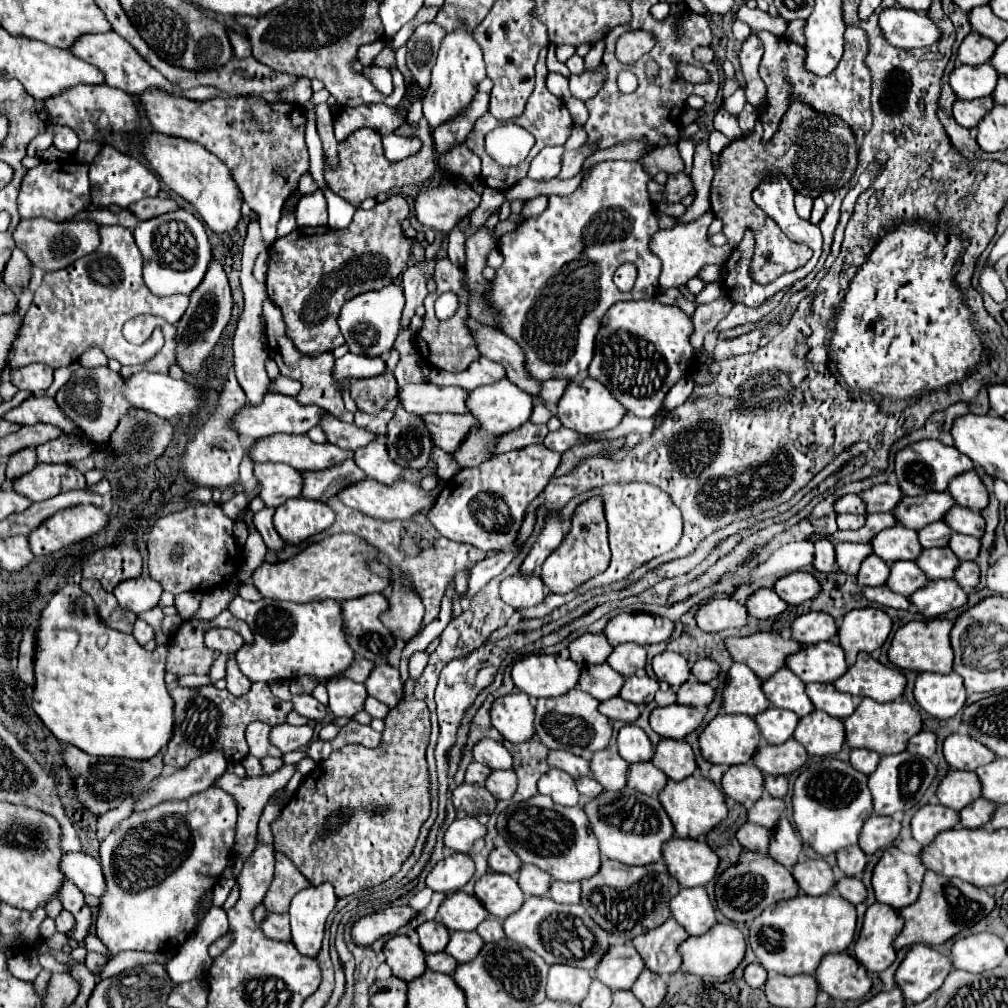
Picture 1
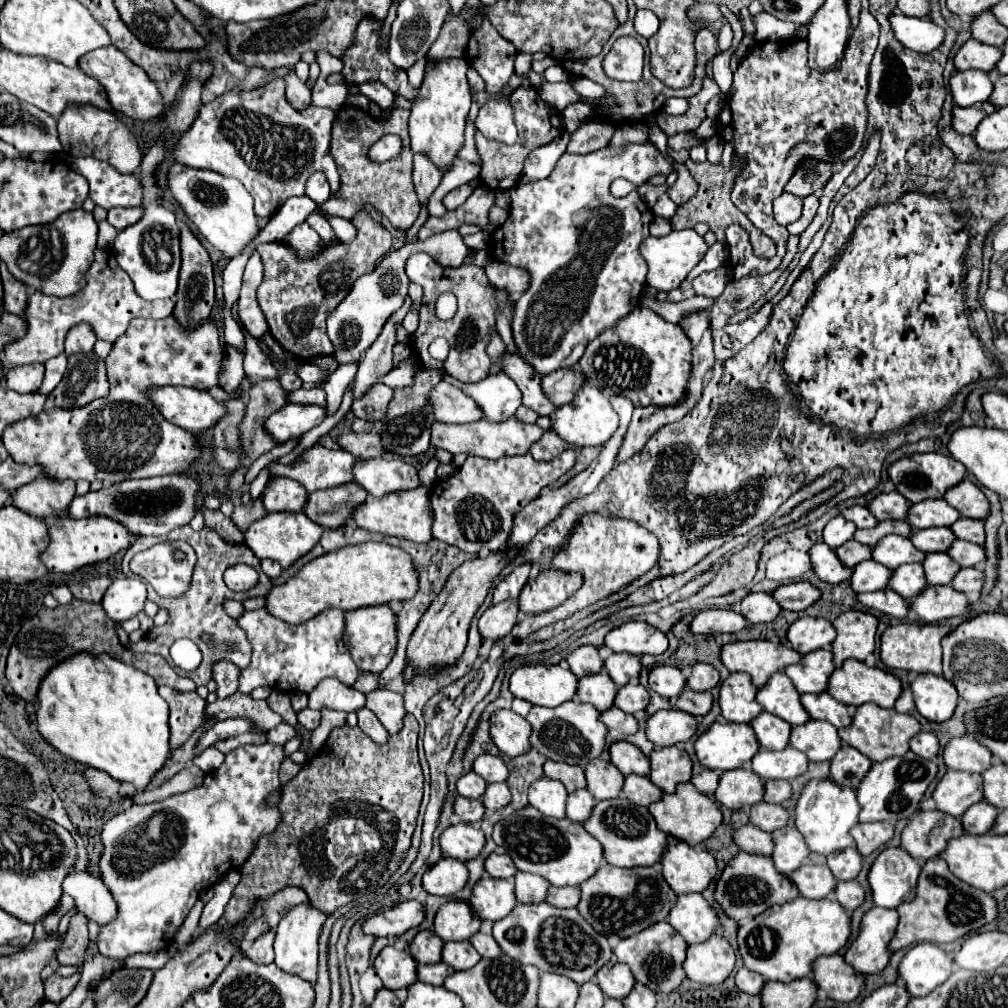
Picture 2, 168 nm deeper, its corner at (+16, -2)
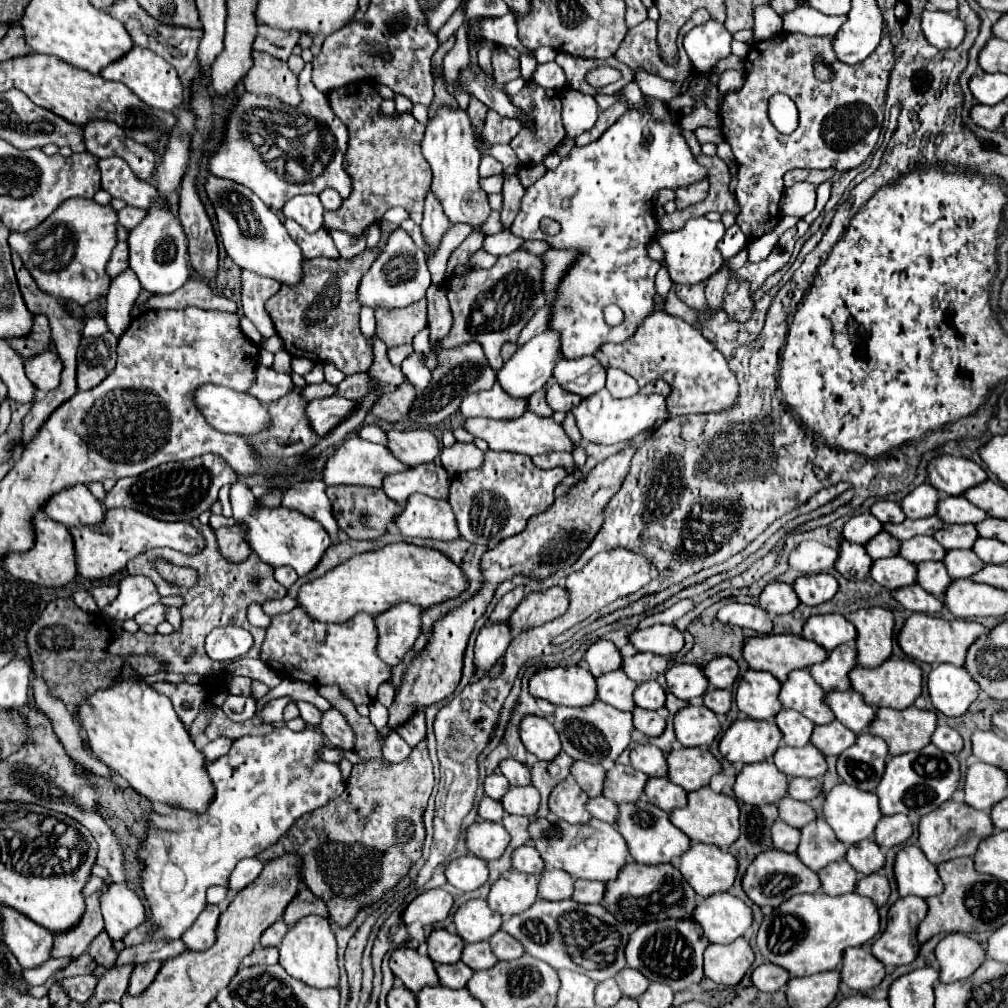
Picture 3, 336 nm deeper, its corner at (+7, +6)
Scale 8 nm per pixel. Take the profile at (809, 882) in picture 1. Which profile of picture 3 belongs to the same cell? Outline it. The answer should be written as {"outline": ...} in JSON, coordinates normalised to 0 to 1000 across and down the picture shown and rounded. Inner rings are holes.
{"outline":[[[830,853],[820,861],[814,861],[814,865],[811,867],[814,873],[814,883],[822,889],[832,889],[848,883],[850,865],[842,859],[840,853]]]}

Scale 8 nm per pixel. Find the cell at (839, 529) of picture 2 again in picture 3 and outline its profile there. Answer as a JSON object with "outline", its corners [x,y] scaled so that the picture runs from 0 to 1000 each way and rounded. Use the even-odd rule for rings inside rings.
{"outline":[[[854,508],[850,512],[844,512],[838,522],[836,522],[836,534],[846,538],[846,540],[858,540],[862,538],[868,530],[876,526],[876,520],[864,512],[862,508]]]}

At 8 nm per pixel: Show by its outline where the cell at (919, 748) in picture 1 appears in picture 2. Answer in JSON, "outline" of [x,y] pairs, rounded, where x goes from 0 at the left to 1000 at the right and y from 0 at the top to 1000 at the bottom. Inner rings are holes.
{"outline":[[[911,726],[903,734],[903,744],[915,752],[927,752],[933,744],[933,736],[925,726]]]}

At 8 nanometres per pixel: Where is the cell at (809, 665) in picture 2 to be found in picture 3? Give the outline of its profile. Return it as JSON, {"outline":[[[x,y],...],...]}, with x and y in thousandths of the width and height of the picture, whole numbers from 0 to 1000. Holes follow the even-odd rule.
{"outline":[[[834,639],[834,643],[828,643],[822,647],[822,651],[814,659],[803,661],[803,667],[807,675],[818,685],[842,685],[842,665],[848,663],[848,643],[846,639]]]}

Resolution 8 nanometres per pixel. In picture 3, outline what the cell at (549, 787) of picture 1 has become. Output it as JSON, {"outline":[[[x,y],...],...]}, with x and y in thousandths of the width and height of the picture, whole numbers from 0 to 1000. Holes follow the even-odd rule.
{"outline":[[[564,772],[549,782],[545,790],[545,804],[566,817],[580,817],[586,812],[586,808],[580,804],[582,792],[584,790],[574,782],[574,778]]]}

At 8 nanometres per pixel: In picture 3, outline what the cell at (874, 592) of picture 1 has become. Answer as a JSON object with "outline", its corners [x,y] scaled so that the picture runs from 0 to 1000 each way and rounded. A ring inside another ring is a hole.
{"outline":[[[904,579],[902,583],[890,583],[884,587],[884,591],[900,605],[904,607],[918,607],[918,609],[928,609],[936,605],[936,597],[922,587],[918,587],[912,579]]]}

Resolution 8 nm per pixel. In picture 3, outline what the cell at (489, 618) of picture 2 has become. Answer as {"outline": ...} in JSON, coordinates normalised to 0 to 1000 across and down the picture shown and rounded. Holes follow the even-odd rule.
{"outline":[[[481,619],[471,637],[471,663],[485,665],[493,653],[499,651],[503,641],[507,639],[507,623],[505,619]]]}

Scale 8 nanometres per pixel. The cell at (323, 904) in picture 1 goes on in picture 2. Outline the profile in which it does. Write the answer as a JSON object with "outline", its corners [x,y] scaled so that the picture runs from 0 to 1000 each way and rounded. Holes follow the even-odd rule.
{"outline":[[[298,897],[298,901],[290,901],[278,913],[274,921],[274,933],[272,933],[272,956],[292,968],[298,968],[300,972],[306,972],[308,976],[313,974],[313,960],[315,960],[315,931],[319,925],[323,909],[317,903],[308,901],[308,897]]]}

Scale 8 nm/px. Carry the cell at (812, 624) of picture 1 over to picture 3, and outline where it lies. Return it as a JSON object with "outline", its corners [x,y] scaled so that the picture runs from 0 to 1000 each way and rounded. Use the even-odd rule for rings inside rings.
{"outline":[[[811,609],[805,611],[797,619],[797,629],[799,635],[807,635],[813,641],[816,641],[820,647],[846,637],[848,635],[848,621],[840,617],[834,609]]]}

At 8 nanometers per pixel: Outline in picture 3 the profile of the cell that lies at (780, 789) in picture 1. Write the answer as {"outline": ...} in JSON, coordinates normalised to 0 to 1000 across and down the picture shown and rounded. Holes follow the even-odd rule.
{"outline":[[[785,772],[781,780],[781,788],[789,794],[803,796],[809,792],[814,784],[814,774],[813,772]]]}

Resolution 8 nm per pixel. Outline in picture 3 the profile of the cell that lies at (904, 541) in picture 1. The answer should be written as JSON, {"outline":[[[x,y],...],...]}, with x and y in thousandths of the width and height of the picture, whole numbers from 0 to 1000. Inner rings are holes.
{"outline":[[[908,532],[906,536],[894,538],[892,550],[902,558],[912,560],[916,556],[936,556],[938,544],[926,532]]]}

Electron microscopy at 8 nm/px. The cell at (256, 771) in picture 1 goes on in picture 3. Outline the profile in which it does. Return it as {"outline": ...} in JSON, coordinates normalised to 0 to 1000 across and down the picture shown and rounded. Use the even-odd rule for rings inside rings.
{"outline":[[[281,720],[263,730],[241,730],[231,736],[227,748],[219,750],[215,756],[205,758],[205,768],[211,776],[213,790],[203,806],[168,802],[166,808],[146,808],[146,831],[136,843],[136,855],[140,859],[140,883],[148,903],[144,915],[128,925],[128,929],[124,929],[124,938],[140,937],[140,933],[146,933],[146,923],[150,919],[154,919],[156,927],[164,929],[164,933],[178,933],[180,927],[205,899],[203,885],[207,879],[225,879],[227,867],[237,853],[251,851],[255,845],[273,837],[295,812],[313,802],[318,802],[318,798],[324,798],[328,792],[336,790],[342,784],[336,760],[332,756],[322,756],[316,752],[316,742],[320,738],[322,736],[318,726],[313,726],[309,722],[291,726]]]}

